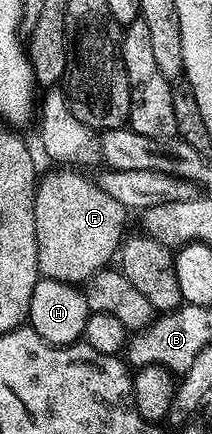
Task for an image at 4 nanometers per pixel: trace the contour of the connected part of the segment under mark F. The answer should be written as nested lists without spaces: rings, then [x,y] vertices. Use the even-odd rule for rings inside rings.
[[[53,168],[50,174],[42,173],[35,196],[35,240],[37,241],[37,269],[40,277],[54,278],[60,282],[84,284],[95,272],[106,269],[109,262],[118,257],[126,237],[125,217],[127,211],[119,200],[103,192],[100,181],[88,178],[88,173],[77,168]]]

